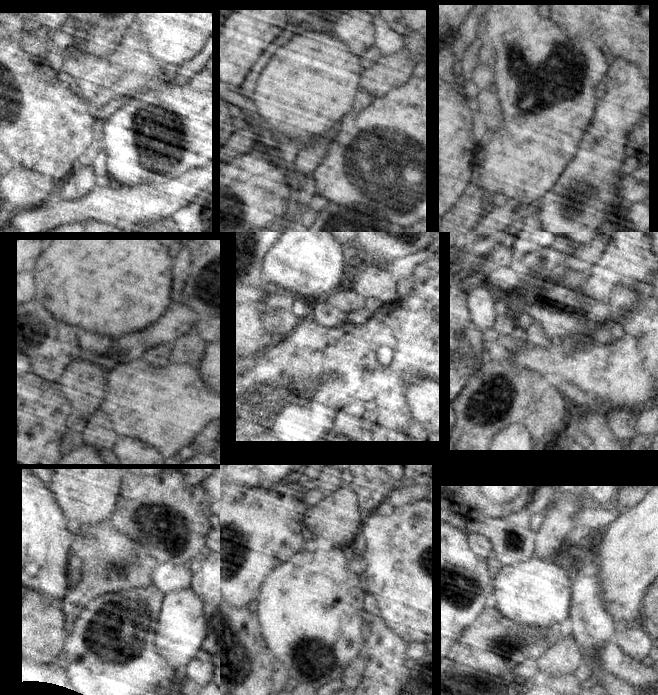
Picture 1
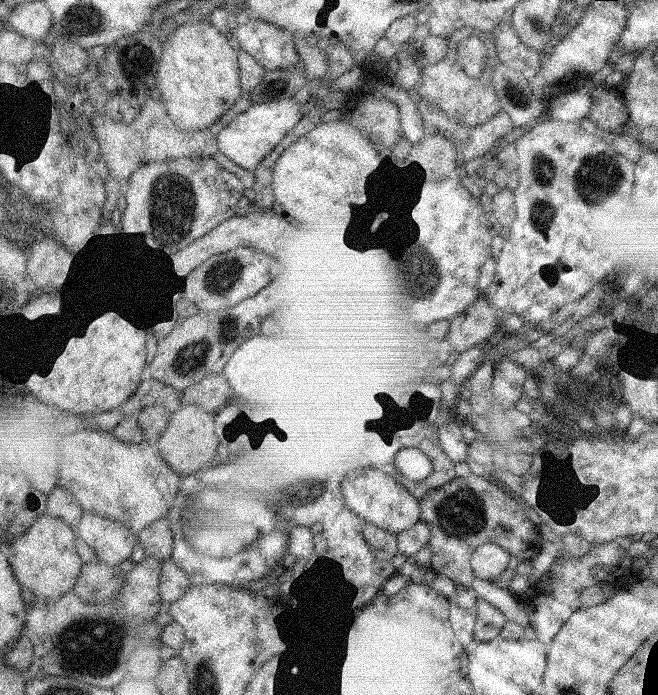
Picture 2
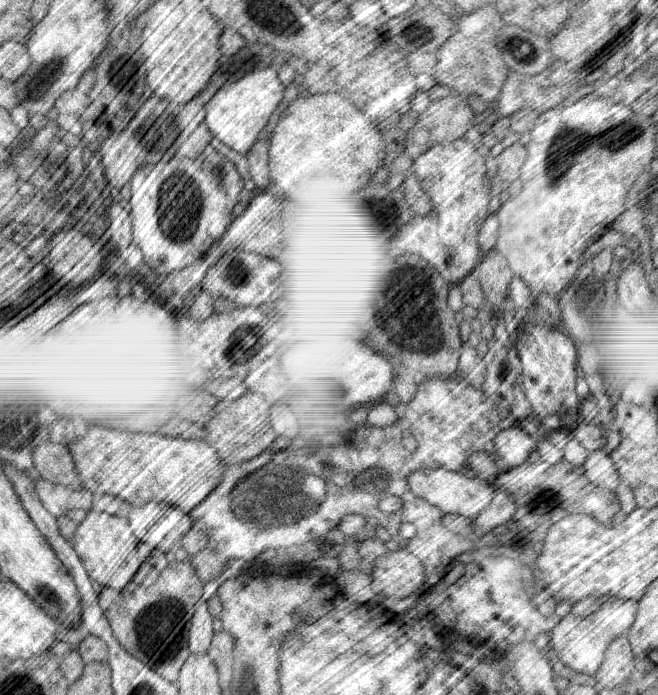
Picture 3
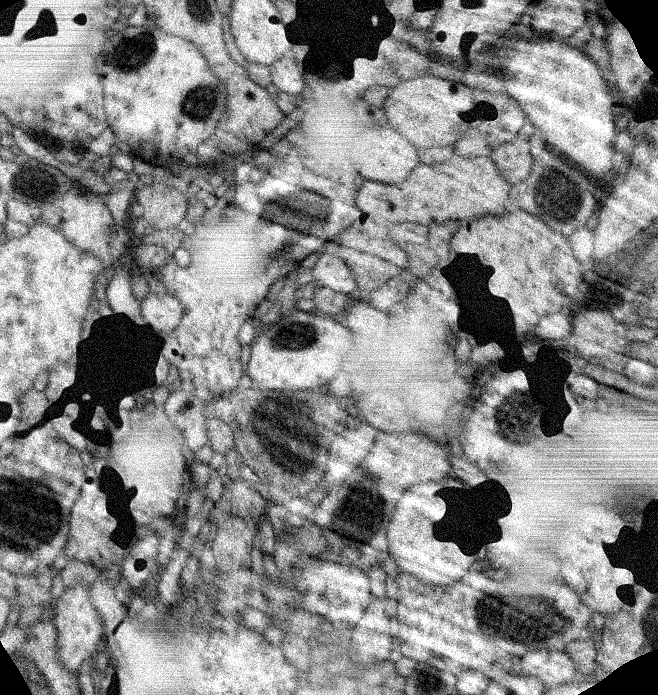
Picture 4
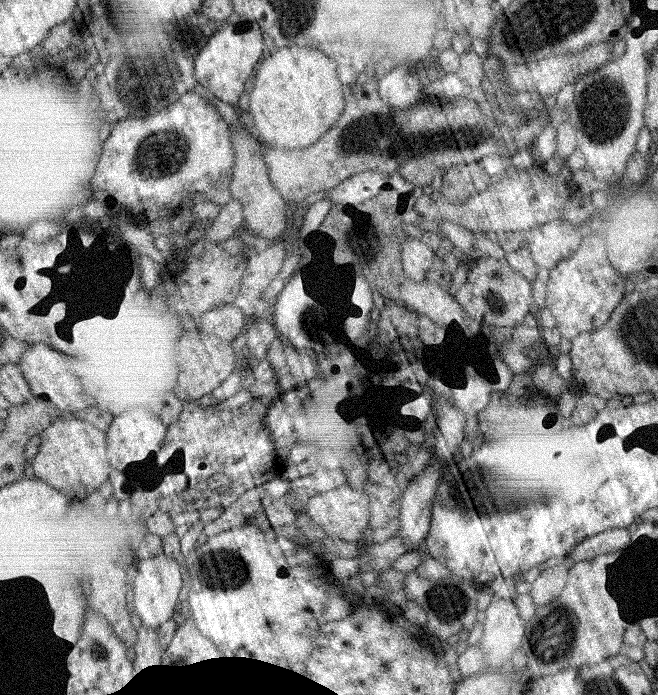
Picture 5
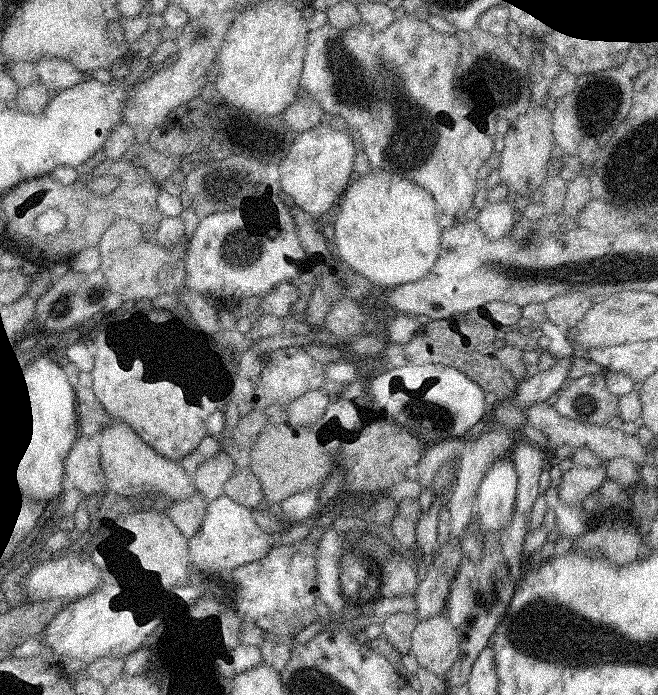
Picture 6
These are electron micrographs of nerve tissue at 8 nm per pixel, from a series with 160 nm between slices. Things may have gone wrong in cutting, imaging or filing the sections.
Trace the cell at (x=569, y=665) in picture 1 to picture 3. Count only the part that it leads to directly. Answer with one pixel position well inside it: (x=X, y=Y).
(x=616, y=668)

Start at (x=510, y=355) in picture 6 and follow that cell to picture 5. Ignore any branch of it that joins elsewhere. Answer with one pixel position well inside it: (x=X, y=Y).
(x=416, y=259)

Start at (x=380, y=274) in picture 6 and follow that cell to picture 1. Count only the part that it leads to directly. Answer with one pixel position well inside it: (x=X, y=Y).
(x=308, y=84)

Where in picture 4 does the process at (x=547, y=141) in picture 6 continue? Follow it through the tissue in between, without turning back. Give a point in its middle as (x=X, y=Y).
(x=371, y=641)

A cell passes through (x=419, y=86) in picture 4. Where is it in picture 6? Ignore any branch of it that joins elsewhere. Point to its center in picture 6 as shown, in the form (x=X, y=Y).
(x=150, y=554)

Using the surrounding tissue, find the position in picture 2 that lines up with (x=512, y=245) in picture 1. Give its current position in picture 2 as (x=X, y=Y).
(x=497, y=374)

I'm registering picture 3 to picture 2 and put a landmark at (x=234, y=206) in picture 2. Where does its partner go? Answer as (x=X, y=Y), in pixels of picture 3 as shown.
(x=241, y=198)

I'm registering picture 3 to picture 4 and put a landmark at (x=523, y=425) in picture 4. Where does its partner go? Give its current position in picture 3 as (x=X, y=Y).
(x=178, y=201)

